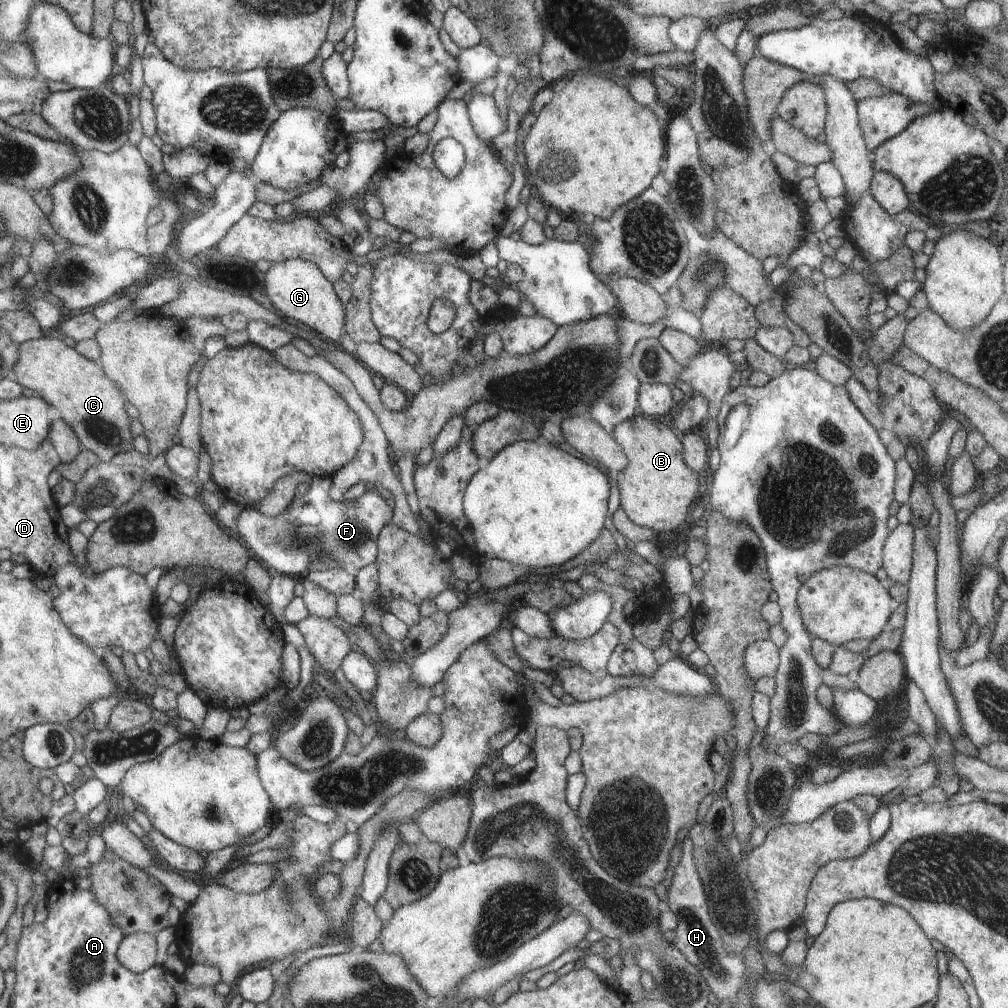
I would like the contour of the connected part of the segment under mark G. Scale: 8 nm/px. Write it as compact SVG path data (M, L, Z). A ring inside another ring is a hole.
M286 259L273 263L265 274L264 290L274 311L280 312L282 317L308 326L330 342L340 342L344 332L344 308L332 288L332 282L324 276L319 265L304 259Z

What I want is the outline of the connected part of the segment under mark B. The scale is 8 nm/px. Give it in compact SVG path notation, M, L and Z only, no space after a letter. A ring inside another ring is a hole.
M642 414L617 424L612 433L628 457L626 468L616 474L622 510L634 524L648 527L650 530L656 531L657 534L672 532L686 520L688 508L698 496L698 484L702 484L702 480L698 480L696 472L701 472L704 475L709 470L710 448L708 443L692 431L686 431L680 441L672 432L668 422Z

